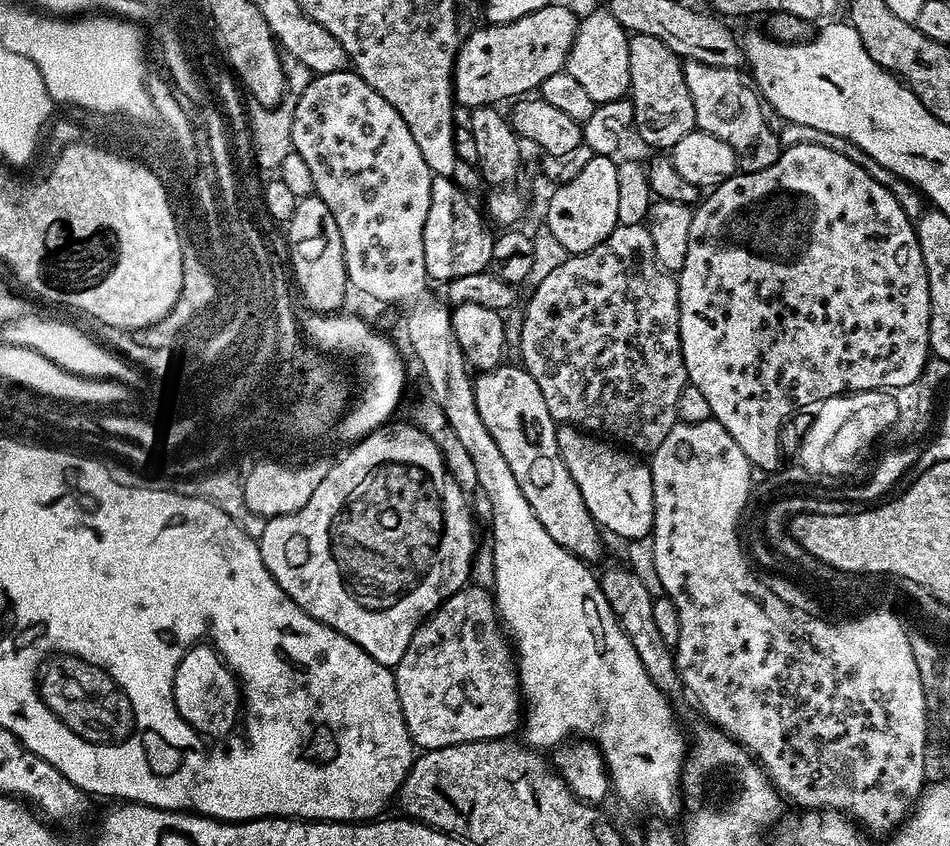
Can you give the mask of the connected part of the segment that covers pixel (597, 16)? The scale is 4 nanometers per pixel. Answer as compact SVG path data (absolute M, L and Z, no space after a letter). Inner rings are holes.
M607 10L592 12L576 25L576 37L568 51L566 70L574 74L577 82L585 88L586 94L594 98L597 105L611 100L623 100L630 92L630 50L629 33Z

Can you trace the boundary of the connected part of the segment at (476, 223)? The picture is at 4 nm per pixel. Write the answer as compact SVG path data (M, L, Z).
M433 176L430 186L430 214L426 214L426 230L422 234L422 250L426 254L426 270L433 281L447 282L466 274L478 274L492 263L493 233L488 233L481 209L472 205L473 197L441 176Z

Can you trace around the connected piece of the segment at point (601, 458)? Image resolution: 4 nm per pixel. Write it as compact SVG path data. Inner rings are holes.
M561 423L556 433L558 434L558 450L574 482L578 482L578 490L582 490L586 510L590 510L597 525L605 533L613 532L614 535L621 536L624 542L649 535L654 522L651 467L645 461L644 463L640 461L643 459L639 455L599 435L589 434L573 424Z

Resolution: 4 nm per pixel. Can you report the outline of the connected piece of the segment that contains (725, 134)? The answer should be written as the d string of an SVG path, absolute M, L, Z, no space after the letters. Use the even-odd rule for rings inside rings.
M684 60L683 65L686 90L690 90L690 102L694 102L696 128L706 134L714 134L714 138L722 138L726 146L736 151L739 167L743 171L766 170L766 166L780 157L781 125L755 84L740 68L706 66L706 62L693 60Z

